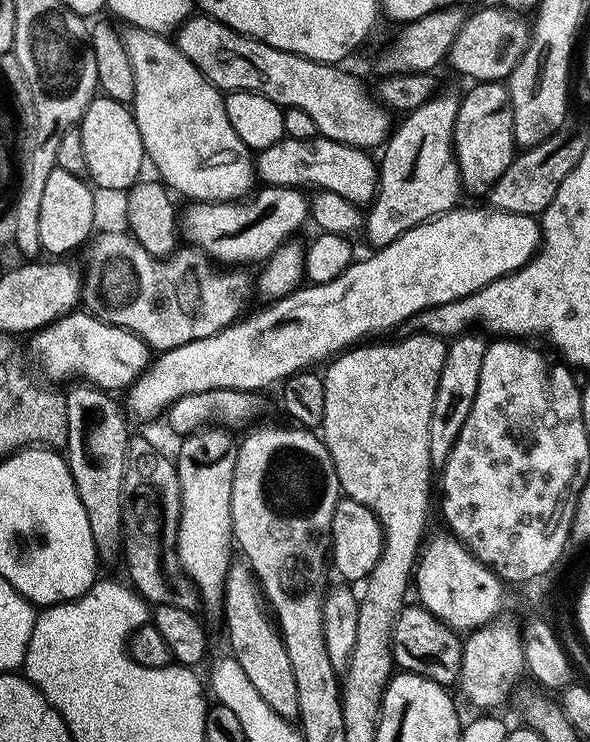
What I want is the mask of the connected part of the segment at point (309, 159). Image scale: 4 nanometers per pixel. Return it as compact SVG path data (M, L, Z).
M317 134L309 140L287 137L274 142L274 146L255 153L254 163L261 185L300 188L304 184L317 184L317 189L338 194L357 206L368 206L376 194L378 181L377 161L368 156L371 155L363 148L353 148Z

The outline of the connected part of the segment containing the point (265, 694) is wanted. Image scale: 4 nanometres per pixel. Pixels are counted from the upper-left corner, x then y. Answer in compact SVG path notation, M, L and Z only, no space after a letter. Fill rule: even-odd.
M233 563L228 570L228 577L224 583L223 612L224 624L228 627L228 644L232 647L231 655L238 662L238 666L242 666L243 672L246 673L246 678L250 678L250 683L254 685L254 690L258 690L258 694L262 694L262 698L266 698L266 706L270 706L270 710L274 710L274 714L293 722L299 721L298 682L294 682L294 666L290 666L290 654L286 654L284 640L280 636L273 617L266 609L261 589L247 563Z

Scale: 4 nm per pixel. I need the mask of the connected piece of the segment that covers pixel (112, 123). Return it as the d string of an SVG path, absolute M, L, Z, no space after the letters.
M97 95L89 102L78 127L82 134L82 150L86 150L88 176L97 189L109 188L112 192L123 193L141 179L140 167L146 164L144 143L142 134L138 134L136 117L127 103Z

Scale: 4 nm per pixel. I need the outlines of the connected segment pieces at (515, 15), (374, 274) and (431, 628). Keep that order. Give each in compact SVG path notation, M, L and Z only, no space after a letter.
M503 6L480 8L476 13L465 15L464 24L458 30L446 57L456 72L464 76L473 76L476 82L504 82L520 61L528 48L530 24L523 20L521 13Z
M457 206L452 211L406 230L385 248L375 249L370 254L373 256L365 260L357 259L341 276L330 282L301 286L289 296L265 303L268 305L261 312L254 313L249 320L237 319L235 324L229 324L210 338L198 338L194 342L186 342L186 346L159 353L151 361L150 367L126 389L127 411L132 411L140 420L152 420L159 412L160 415L167 413L175 400L190 394L209 392L215 388L259 393L260 388L268 388L276 383L279 385L296 372L316 366L319 360L327 361L367 341L371 332L388 332L399 324L401 327L422 310L460 300L474 294L479 288L485 288L500 276L517 272L536 255L542 243L537 217L484 208Z
M405 606L400 611L392 631L392 658L397 669L430 678L435 684L452 686L460 679L463 649L461 633L450 625L443 624L425 608Z

